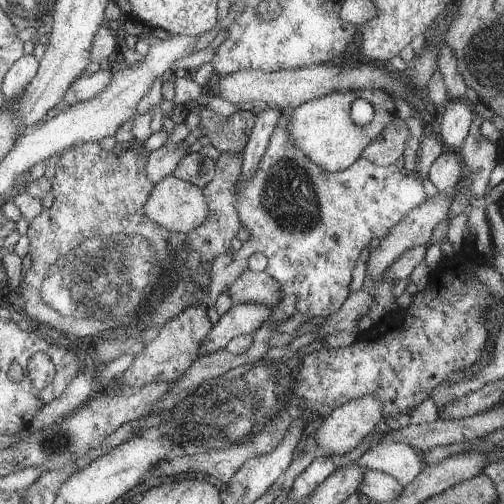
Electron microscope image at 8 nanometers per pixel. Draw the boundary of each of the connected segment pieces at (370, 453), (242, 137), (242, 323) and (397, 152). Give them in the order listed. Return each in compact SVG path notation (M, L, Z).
M398 441L378 443L370 447L352 462L352 466L385 472L399 480L403 487L410 484L421 471L420 456L410 445Z
M205 106L198 108L201 124L207 128L206 136L221 153L240 155L247 146L248 137L255 126L252 111L238 111L224 118Z
M234 303L230 310L215 323L211 332L201 342L200 355L211 355L225 348L226 343L240 335L254 335L272 310L254 303Z
M405 120L393 122L384 134L376 137L362 152L362 158L376 163L378 166L394 165L404 154L406 142L411 138L409 126Z

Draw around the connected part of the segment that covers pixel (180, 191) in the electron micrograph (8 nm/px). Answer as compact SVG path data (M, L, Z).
M174 174L167 176L154 186L145 209L150 218L154 219L160 226L166 227L170 232L189 233L197 226L203 225L210 216L210 206L203 187L179 179Z

